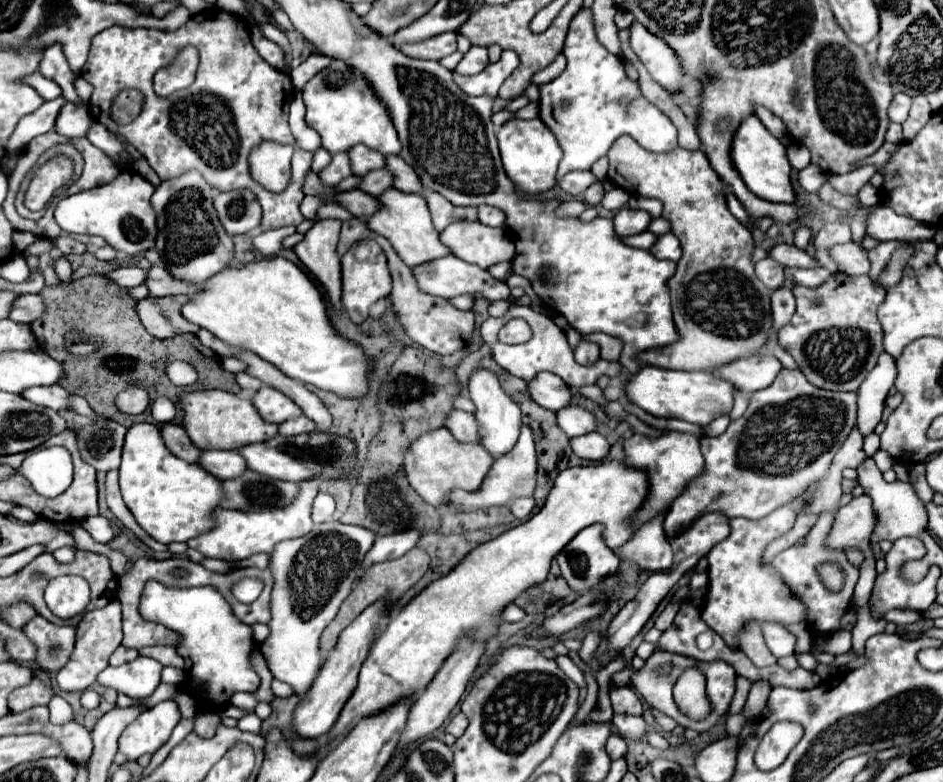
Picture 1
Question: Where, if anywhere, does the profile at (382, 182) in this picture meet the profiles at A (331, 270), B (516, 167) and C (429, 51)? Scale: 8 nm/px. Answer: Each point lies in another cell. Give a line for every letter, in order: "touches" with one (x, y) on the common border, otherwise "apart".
A: apart
B: apart
C: apart

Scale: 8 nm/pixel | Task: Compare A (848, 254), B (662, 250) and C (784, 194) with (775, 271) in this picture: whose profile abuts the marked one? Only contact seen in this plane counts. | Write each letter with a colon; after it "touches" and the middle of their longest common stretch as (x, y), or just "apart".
A: apart
B: apart
C: apart

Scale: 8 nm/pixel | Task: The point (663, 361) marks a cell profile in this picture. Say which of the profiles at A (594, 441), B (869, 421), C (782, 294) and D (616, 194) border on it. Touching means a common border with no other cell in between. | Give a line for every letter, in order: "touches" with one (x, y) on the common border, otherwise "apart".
A: apart
B: apart
C: touches (771, 314)
D: touches (623, 189)

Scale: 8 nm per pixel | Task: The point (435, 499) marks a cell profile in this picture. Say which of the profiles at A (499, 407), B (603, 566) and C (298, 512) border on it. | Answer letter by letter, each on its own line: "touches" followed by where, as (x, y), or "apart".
A: touches (486, 450)
B: apart
C: apart

